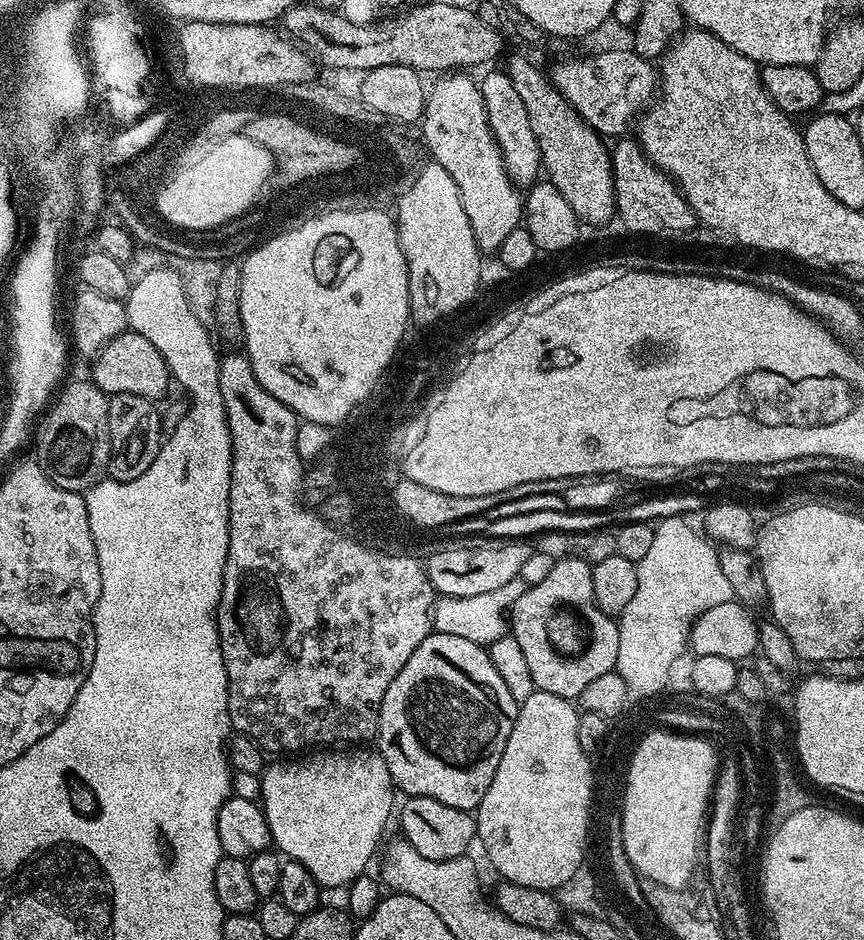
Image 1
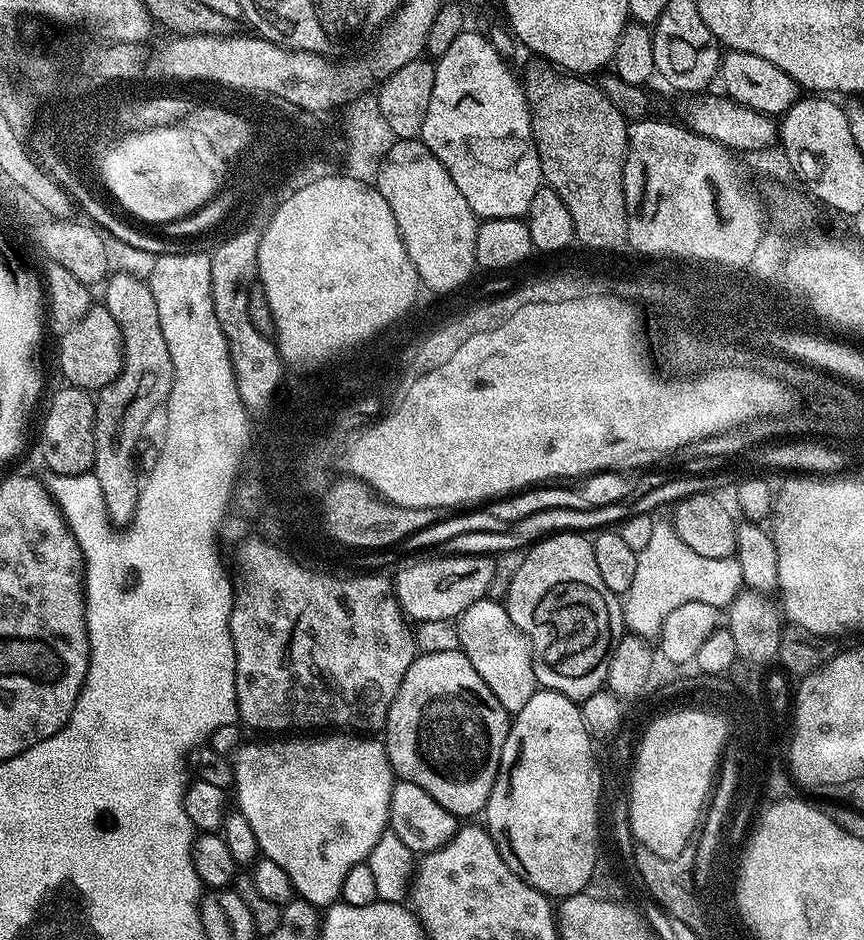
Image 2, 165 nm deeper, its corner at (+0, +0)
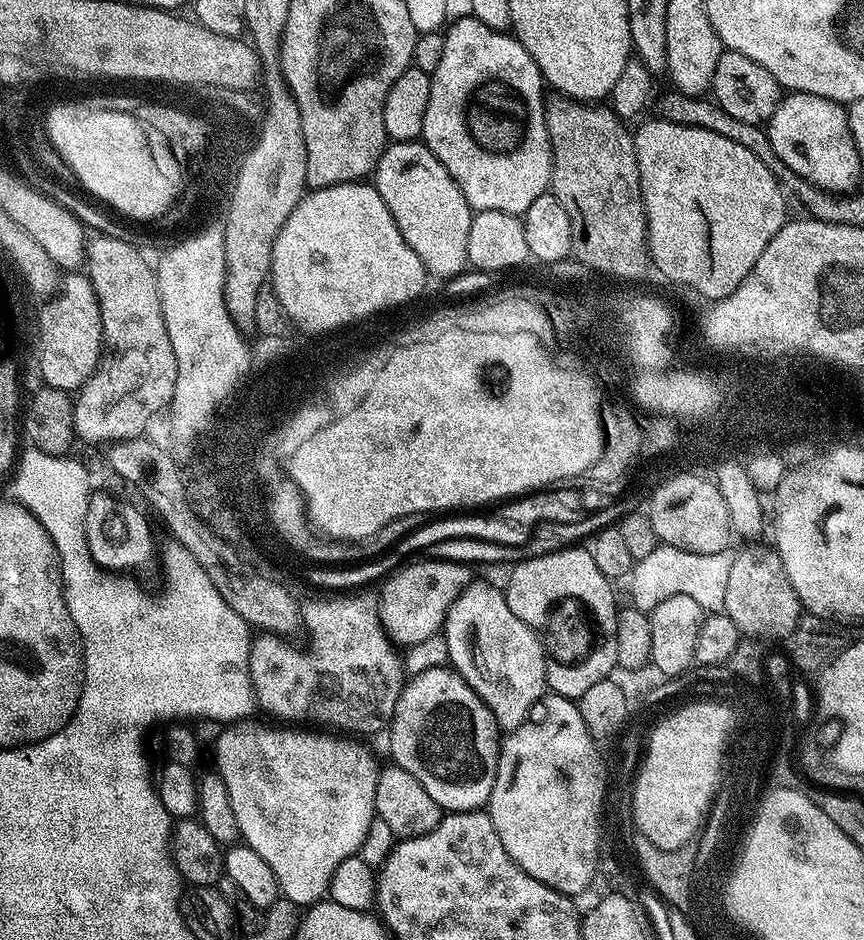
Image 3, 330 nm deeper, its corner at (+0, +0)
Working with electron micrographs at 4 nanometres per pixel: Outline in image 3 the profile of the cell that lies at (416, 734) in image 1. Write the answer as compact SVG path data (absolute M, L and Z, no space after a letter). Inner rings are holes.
M445 666L411 677L398 698L388 736L395 767L414 774L440 809L470 812L487 805L498 770L502 729L459 672Z

